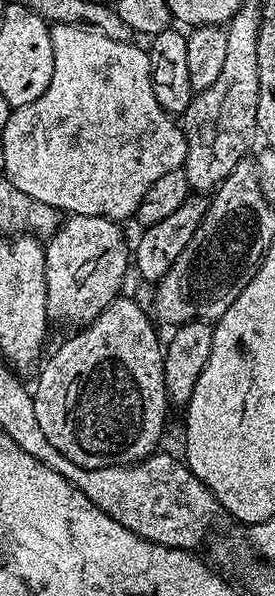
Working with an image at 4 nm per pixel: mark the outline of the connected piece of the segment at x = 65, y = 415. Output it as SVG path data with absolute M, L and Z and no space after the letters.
M117 298L92 323L76 330L72 339L65 340L52 353L48 363L38 368L39 384L33 387L37 422L45 437L49 437L49 445L79 467L126 467L141 462L158 448L155 446L163 435L169 408L163 368L165 347L161 339L159 343L152 316L148 312L147 315L133 300Z

